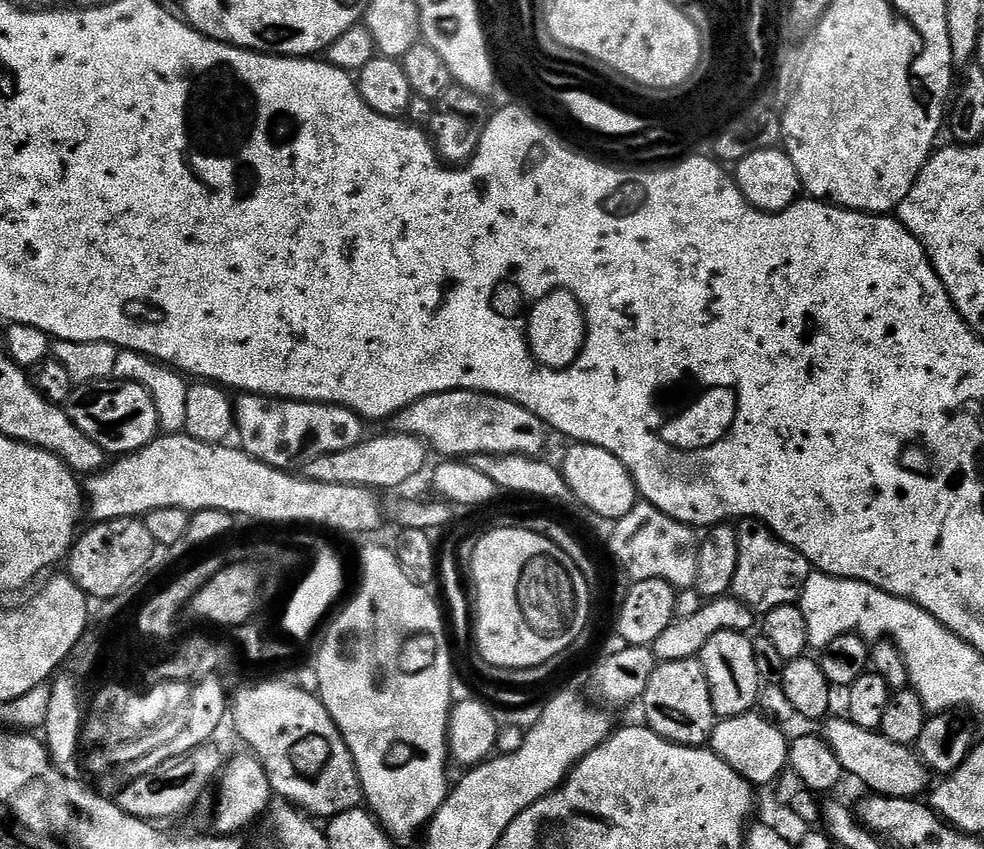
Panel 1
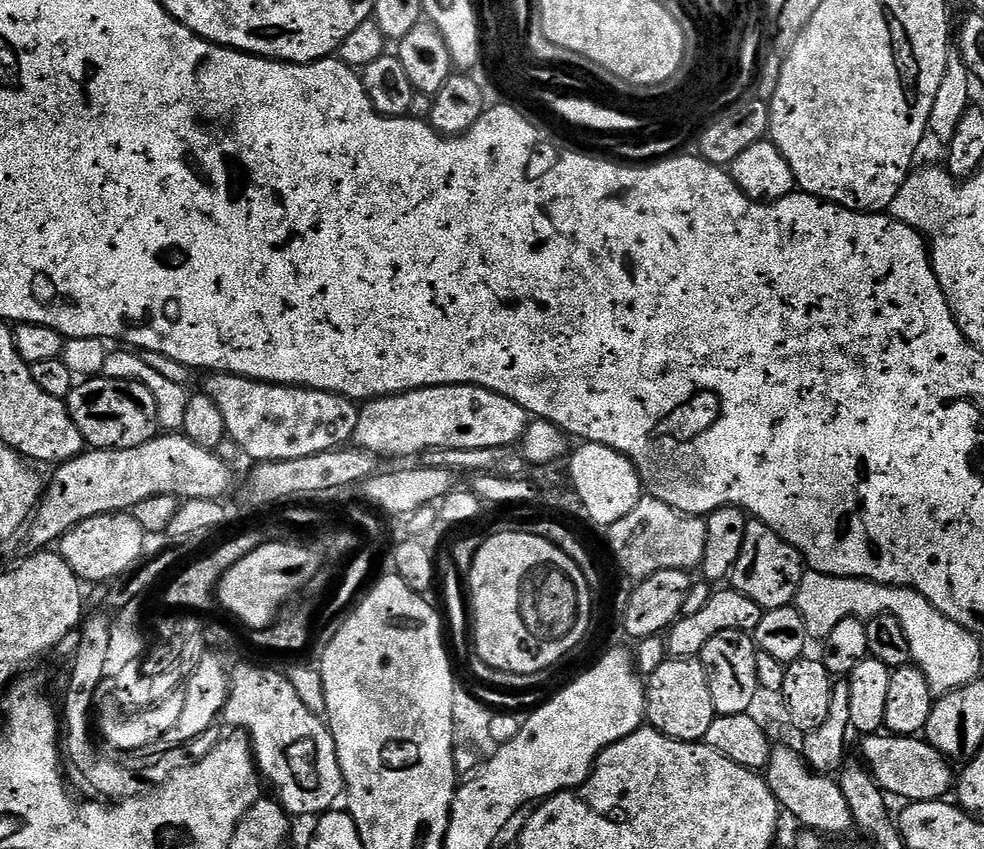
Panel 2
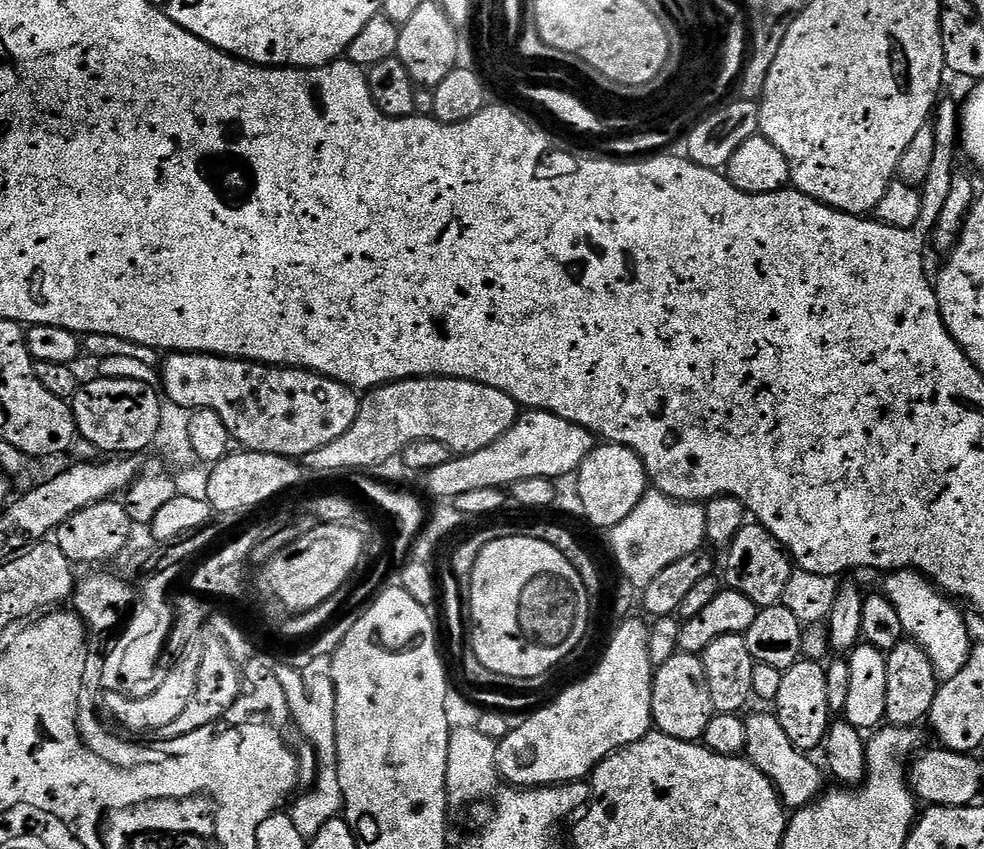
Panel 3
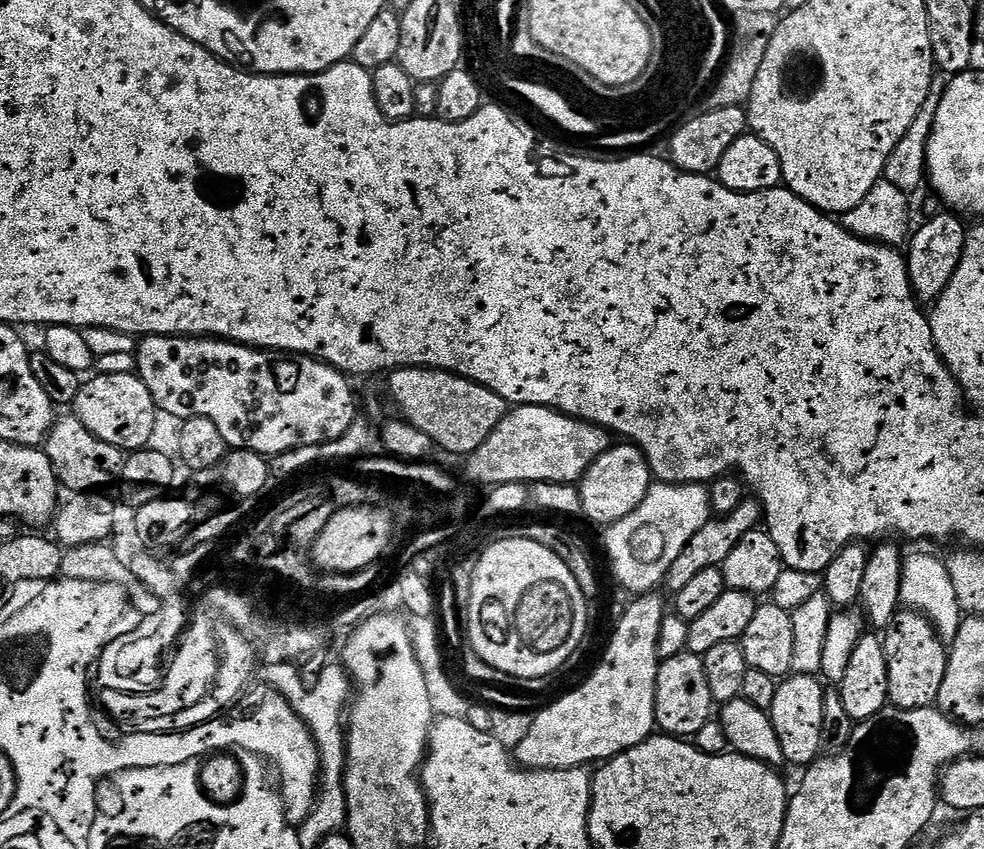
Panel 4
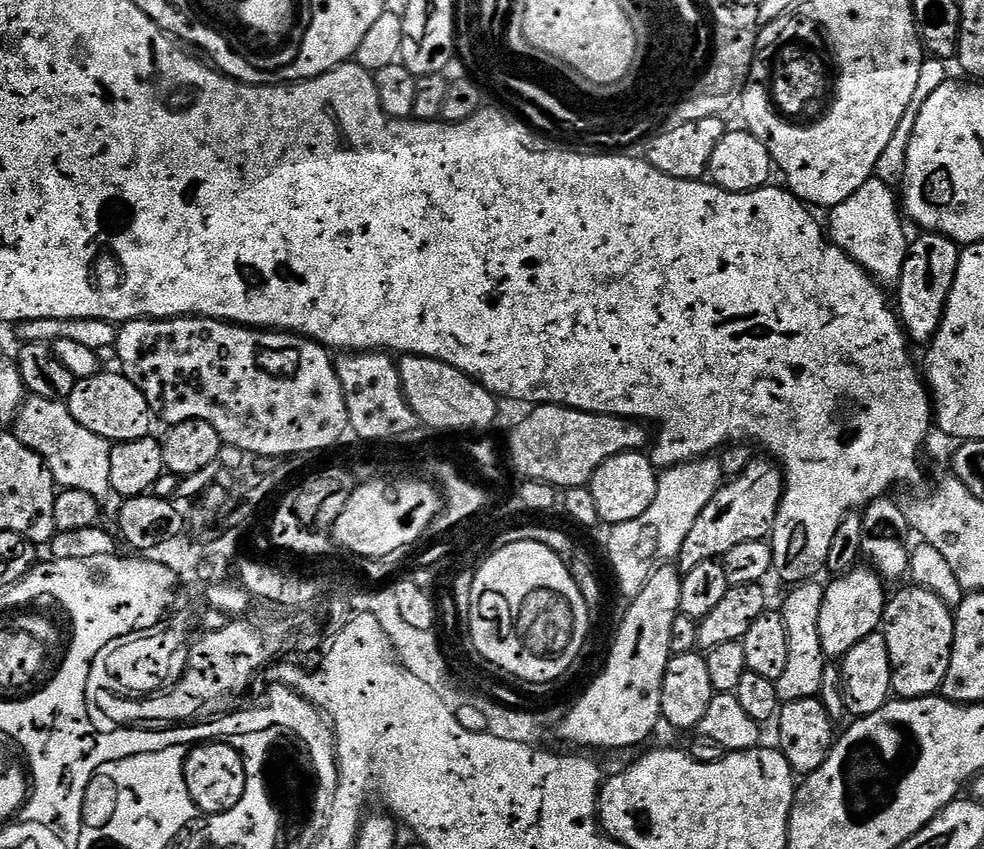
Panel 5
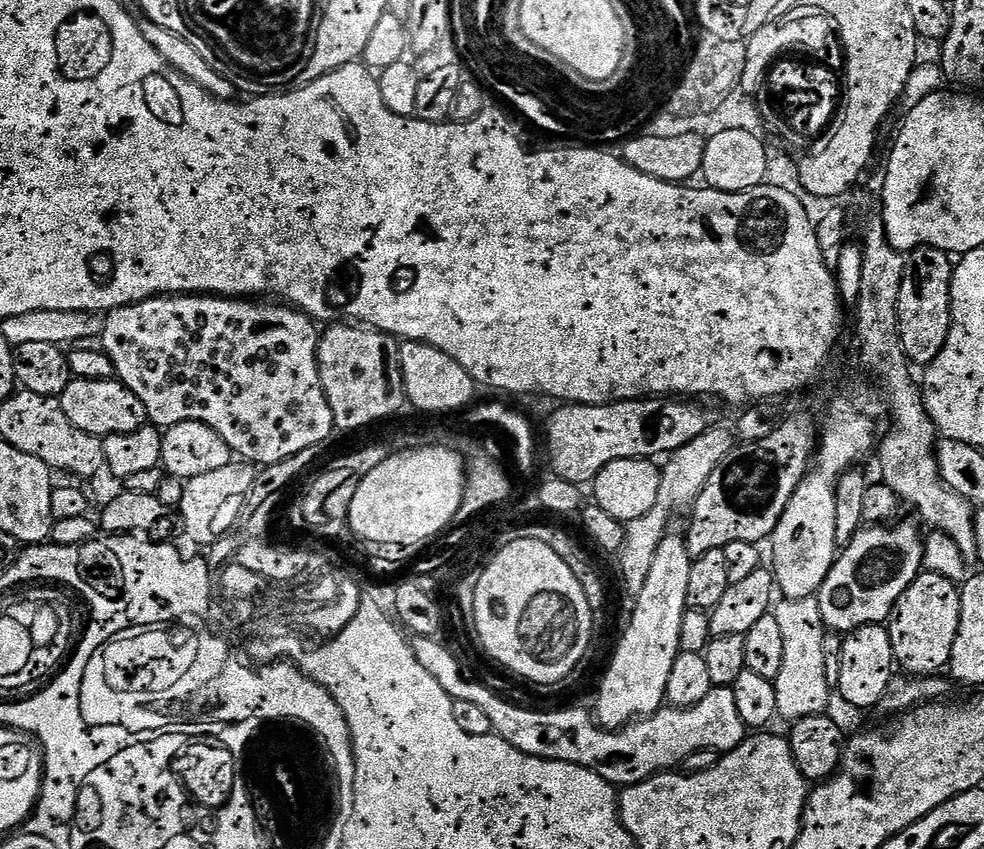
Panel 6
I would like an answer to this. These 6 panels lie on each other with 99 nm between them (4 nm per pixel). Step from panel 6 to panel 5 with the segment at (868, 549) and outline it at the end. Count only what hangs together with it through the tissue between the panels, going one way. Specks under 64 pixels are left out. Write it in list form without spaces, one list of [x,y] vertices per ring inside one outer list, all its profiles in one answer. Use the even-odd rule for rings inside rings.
[[[857,566],[845,576],[837,576],[825,587],[822,615],[818,617],[818,638],[822,638],[825,657],[842,658],[862,638],[877,631],[884,619],[885,581],[871,567]]]

